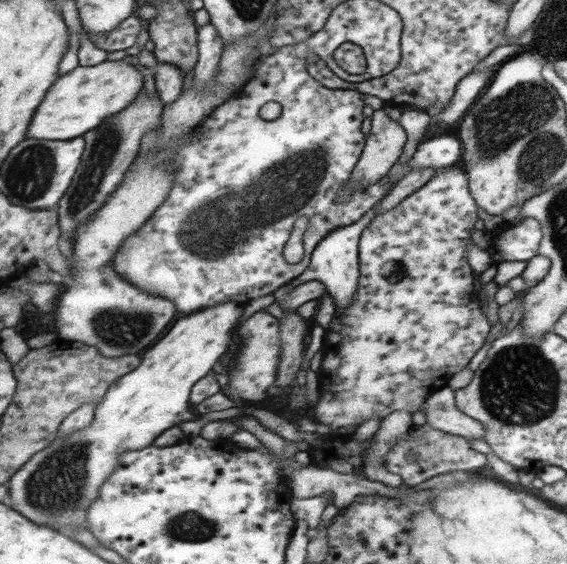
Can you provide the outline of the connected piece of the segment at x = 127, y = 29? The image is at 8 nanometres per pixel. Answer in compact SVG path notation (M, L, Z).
M130 16L114 27L114 30L104 34L87 33L88 38L102 50L114 52L115 50L124 50L136 44L136 38L141 28L146 27L146 21L135 16Z

